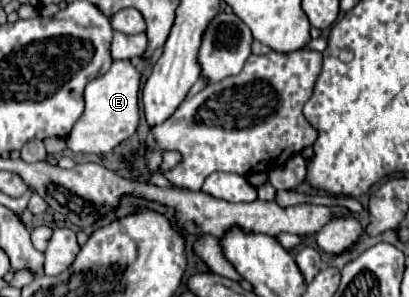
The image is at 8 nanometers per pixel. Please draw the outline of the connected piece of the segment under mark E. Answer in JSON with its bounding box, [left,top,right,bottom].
[65,60,139,154]

